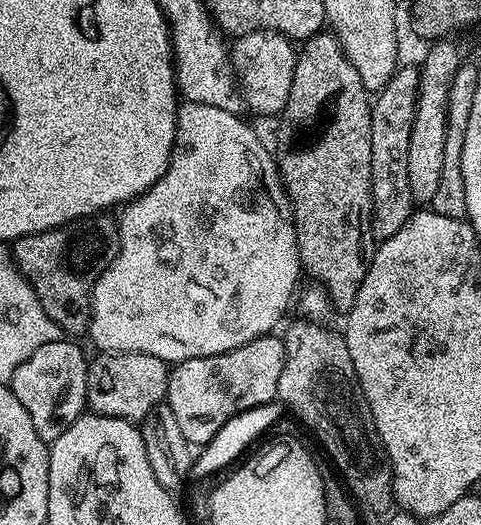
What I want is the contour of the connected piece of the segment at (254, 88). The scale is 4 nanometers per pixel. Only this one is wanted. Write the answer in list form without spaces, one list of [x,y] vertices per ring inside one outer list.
[[[270,29],[236,38],[231,45],[231,65],[243,94],[244,104],[250,105],[263,117],[269,117],[272,113],[284,114],[285,104],[291,95],[297,54],[298,50],[290,38]]]

